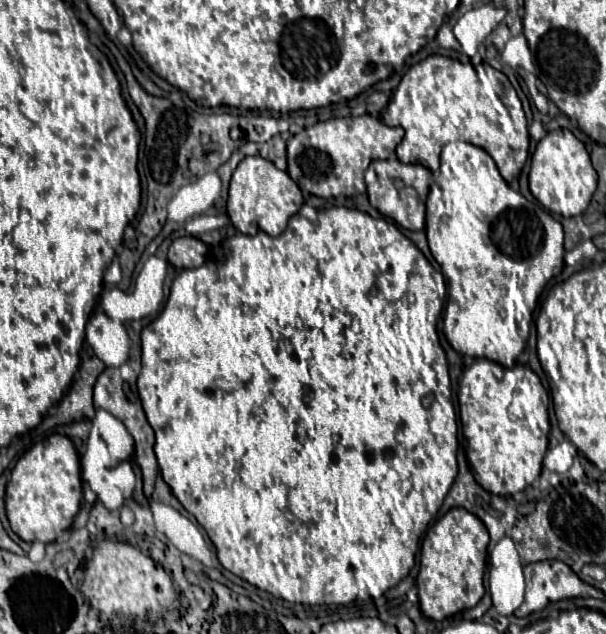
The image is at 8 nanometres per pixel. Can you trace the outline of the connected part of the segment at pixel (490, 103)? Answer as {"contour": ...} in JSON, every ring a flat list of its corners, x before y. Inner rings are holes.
{"contour":[[431,55,413,65,403,75,383,113,385,125,405,129,405,137,397,145,399,161,421,163,429,171,436,171,435,181,441,171,441,147,457,139,485,149,497,163,505,183,515,181,529,157,530,136,522,103,513,85,511,89,509,86,508,78,486,63,476,65,475,70,472,63,461,63,443,55]]}

